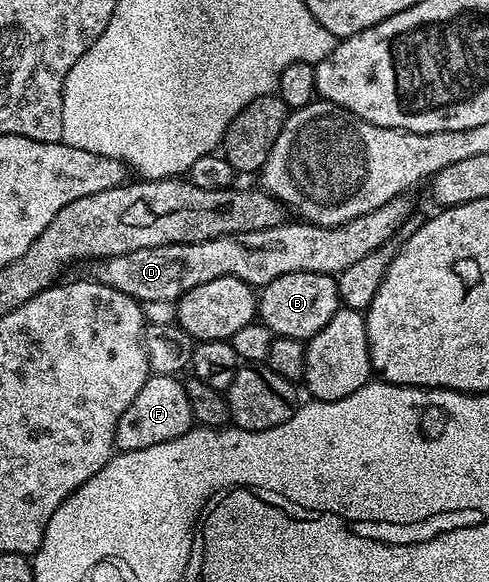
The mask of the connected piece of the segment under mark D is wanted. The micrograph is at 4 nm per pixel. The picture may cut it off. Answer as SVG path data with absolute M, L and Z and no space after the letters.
M398 197L379 205L371 213L363 217L355 217L355 221L347 221L338 227L320 227L304 221L282 221L277 227L268 227L262 231L244 231L238 235L224 235L207 241L194 243L176 243L163 245L155 249L135 249L135 253L127 253L110 259L99 259L92 264L92 278L96 282L119 289L127 297L136 299L138 303L147 301L176 301L187 294L195 285L207 285L207 281L215 281L219 277L235 277L242 279L254 289L260 289L266 283L275 281L275 277L283 277L283 273L323 273L338 276L347 265L355 265L362 257L367 257L384 243L390 242L406 226L409 215L409 203L405 197Z

